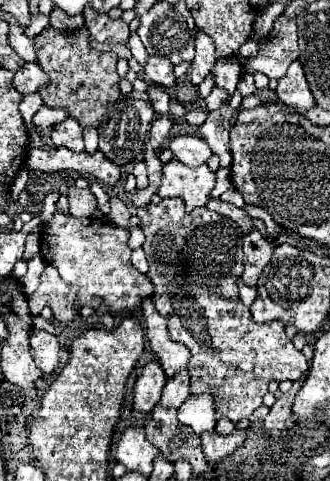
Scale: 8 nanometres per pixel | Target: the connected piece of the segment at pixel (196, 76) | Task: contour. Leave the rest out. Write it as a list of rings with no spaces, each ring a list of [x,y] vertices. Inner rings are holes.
[[[198,32],[196,34],[196,56],[192,60],[192,70],[190,70],[190,80],[192,84],[200,84],[212,70],[212,66],[216,64],[216,54],[214,54],[214,40],[204,34]]]

